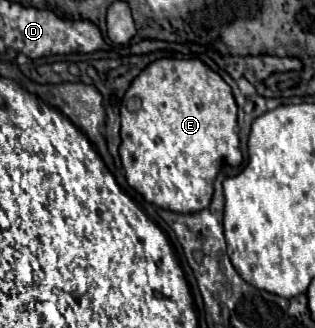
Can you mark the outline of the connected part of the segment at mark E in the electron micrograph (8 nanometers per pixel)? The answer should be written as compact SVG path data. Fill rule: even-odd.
M158 59L150 63L130 85L120 107L122 143L120 159L126 181L148 203L176 213L196 213L210 205L214 179L222 165L238 167L242 163L236 101L230 85L200 59Z

